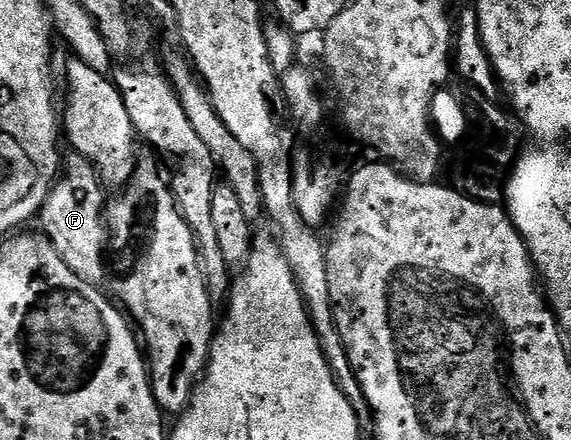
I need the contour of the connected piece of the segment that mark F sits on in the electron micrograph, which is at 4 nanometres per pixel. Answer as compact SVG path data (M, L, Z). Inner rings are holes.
M81 157L73 158L67 161L66 167L64 163L66 176L54 188L49 188L40 212L43 227L41 230L74 273L84 277L88 282L98 285L103 282L101 279L105 277L106 271L108 275L108 232L104 218L104 198L102 199L104 187L99 180L98 172L89 161Z

